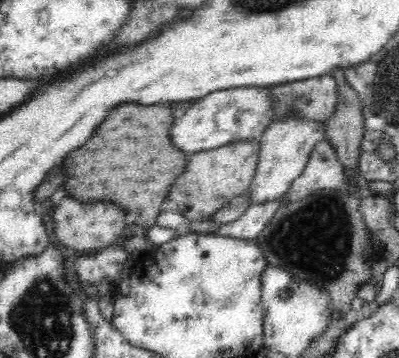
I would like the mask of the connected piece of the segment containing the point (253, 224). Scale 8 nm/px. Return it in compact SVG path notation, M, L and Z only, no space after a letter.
M280 198L276 201L252 203L240 218L228 224L220 225L215 232L222 236L230 236L230 238L256 238L272 220L278 207L281 207L281 200Z

